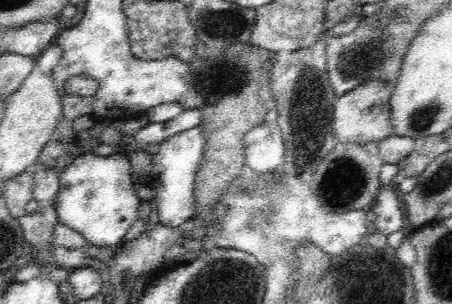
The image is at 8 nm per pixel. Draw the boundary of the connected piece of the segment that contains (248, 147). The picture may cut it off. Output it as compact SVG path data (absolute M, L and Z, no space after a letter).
M277 121L271 124L262 122L248 130L242 138L242 145L244 145L245 169L255 174L264 174L264 172L274 170L279 172L285 162L285 142Z

